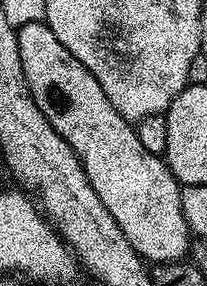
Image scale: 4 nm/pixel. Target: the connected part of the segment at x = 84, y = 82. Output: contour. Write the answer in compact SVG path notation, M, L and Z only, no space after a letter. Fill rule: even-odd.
M22 23L17 27L17 44L23 73L27 77L33 100L39 105L43 117L47 117L47 121L51 121L51 125L64 137L67 145L75 149L91 181L91 187L95 189L95 193L99 193L99 201L107 205L107 213L115 217L115 225L119 225L129 244L142 259L153 265L184 260L191 247L191 232L183 217L181 187L175 176L169 172L164 158L143 149L136 126L122 117L115 105L111 105L111 101L107 101L107 93L103 93L97 78L85 68L83 61L79 61L69 52L67 45L63 45L63 41L55 37L55 33L51 33L48 23Z

